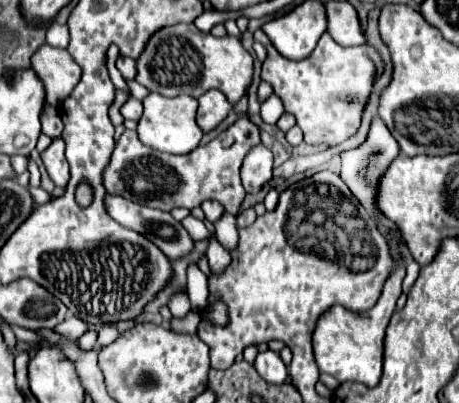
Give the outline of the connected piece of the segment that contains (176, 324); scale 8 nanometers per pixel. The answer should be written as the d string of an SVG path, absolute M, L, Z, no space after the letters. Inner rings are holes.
M189 311L187 317L183 319L171 319L171 327L175 333L195 333L199 323L201 323L201 317L195 311Z

